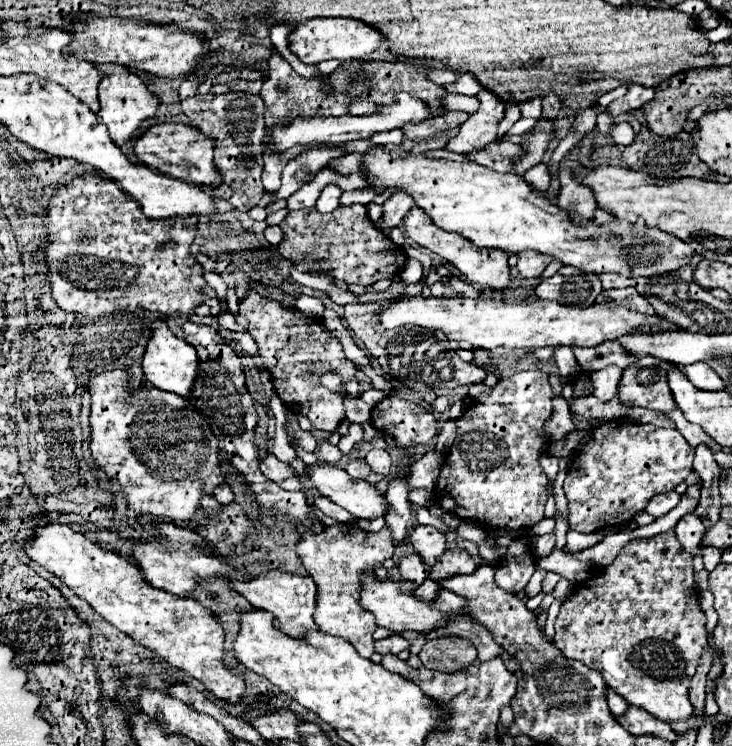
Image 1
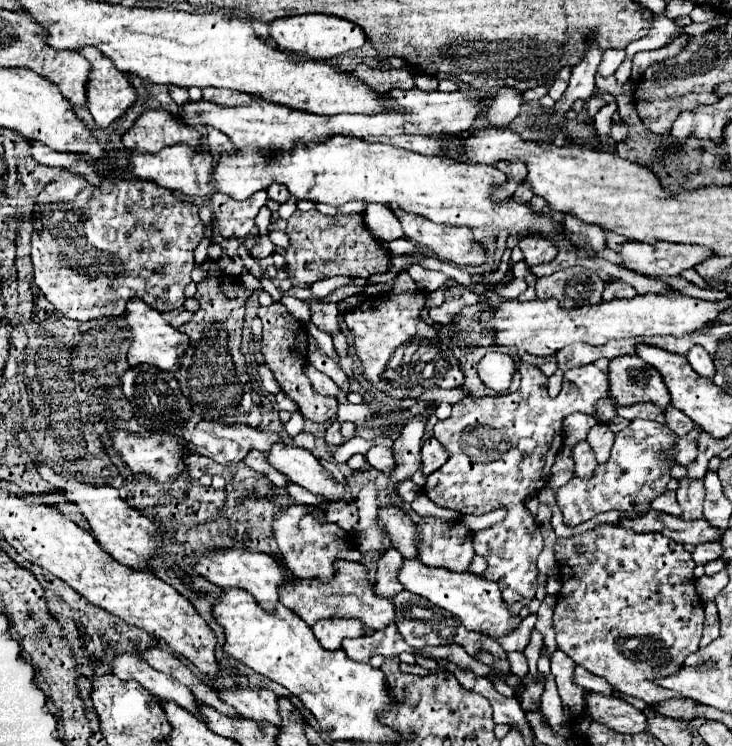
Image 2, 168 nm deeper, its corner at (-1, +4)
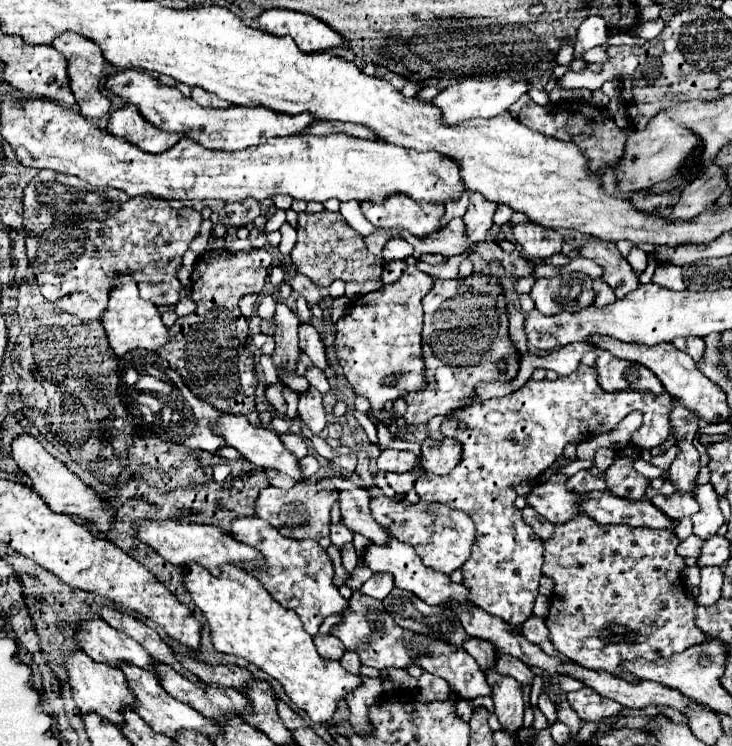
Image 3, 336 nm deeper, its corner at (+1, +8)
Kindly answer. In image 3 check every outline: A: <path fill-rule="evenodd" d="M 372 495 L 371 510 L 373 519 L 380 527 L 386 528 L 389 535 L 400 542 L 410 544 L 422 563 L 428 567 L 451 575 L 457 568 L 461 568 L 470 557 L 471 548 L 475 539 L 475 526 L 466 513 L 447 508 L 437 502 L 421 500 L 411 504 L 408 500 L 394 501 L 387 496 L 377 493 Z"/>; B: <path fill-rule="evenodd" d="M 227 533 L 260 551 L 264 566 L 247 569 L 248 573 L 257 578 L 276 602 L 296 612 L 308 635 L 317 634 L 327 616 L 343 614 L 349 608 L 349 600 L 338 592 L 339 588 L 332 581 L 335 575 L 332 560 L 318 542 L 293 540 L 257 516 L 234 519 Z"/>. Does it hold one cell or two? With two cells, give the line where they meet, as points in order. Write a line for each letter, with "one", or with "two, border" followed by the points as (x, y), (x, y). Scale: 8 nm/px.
A: one
B: one

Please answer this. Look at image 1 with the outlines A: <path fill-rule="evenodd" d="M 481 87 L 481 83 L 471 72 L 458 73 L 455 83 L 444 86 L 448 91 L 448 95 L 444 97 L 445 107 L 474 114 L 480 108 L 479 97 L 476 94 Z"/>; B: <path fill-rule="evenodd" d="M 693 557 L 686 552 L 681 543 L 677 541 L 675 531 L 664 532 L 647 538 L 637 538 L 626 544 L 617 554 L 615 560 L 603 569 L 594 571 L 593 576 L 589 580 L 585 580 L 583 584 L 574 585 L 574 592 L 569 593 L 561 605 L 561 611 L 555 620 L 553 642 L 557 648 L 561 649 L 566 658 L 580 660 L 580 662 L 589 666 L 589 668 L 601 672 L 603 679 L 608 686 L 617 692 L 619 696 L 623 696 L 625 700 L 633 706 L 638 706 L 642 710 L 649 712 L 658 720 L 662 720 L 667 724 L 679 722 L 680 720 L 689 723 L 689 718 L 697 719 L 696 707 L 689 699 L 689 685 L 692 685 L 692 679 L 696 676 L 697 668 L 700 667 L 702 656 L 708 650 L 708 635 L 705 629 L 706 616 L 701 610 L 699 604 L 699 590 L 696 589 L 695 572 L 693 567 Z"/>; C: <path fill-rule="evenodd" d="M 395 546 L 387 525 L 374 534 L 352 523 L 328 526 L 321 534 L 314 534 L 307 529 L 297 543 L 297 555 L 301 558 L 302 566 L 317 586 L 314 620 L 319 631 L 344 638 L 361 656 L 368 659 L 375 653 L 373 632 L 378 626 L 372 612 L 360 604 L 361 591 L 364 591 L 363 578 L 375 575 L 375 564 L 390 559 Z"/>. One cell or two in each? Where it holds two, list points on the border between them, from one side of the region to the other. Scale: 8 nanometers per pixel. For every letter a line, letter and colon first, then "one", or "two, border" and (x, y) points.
A: two, border (448, 93), (456, 92), (475, 96)
B: one
C: one

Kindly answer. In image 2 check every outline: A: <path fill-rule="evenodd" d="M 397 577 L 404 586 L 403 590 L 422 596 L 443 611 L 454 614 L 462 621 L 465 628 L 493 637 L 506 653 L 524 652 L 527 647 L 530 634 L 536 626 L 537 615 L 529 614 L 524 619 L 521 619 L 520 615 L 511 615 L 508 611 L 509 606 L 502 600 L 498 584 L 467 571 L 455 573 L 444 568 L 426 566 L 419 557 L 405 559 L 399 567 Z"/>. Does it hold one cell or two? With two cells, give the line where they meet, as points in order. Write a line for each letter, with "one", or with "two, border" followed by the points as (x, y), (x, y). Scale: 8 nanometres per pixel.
A: two, border (521, 619), (516, 627), (507, 635), (496, 639)

